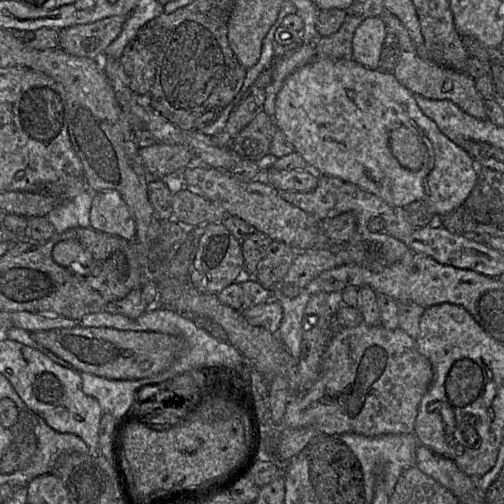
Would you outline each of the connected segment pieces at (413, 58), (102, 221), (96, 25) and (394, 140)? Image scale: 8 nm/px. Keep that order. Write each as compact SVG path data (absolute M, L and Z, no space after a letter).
M384 10L379 17L383 20L387 31L393 32L398 38L400 60L393 75L401 85L413 94L419 94L427 99L450 100L472 117L479 120L487 119L484 106L485 100L477 91L475 80L472 77L466 72L458 72L420 58L407 29L403 26L401 21L396 16Z
M116 190L97 192L91 204L90 227L126 240L135 240L134 217Z
M113 16L59 31L59 48L70 55L96 59L122 31L126 16Z
M404 126L397 127L389 133L391 151L401 166L411 171L421 169L427 147L416 130Z

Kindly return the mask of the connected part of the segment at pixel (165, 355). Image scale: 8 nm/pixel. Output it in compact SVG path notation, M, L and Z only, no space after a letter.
M74 327L30 333L34 341L77 370L109 380L138 380L165 370L183 348L183 339L149 331L106 327Z

